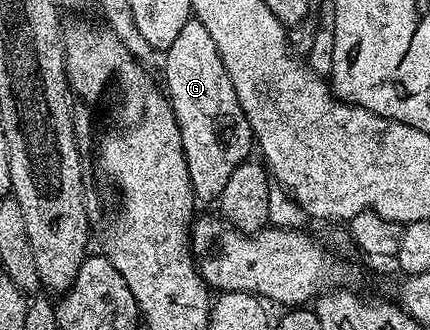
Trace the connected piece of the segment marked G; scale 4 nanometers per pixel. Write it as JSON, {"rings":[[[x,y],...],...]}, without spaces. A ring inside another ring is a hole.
{"rings":[[[190,19],[183,27],[183,31],[179,31],[175,43],[171,43],[171,47],[164,50],[163,57],[165,57],[165,85],[169,88],[167,98],[173,106],[173,113],[181,128],[183,151],[187,159],[187,171],[194,198],[198,202],[216,202],[223,187],[227,187],[227,179],[231,179],[231,171],[235,171],[235,167],[250,160],[252,153],[249,152],[254,152],[255,149],[253,132],[243,115],[243,107],[239,105],[235,87],[231,85],[231,79],[227,75],[227,67],[223,67],[223,59],[219,59],[219,47],[215,47],[215,39],[211,39],[211,31],[207,31],[203,23]]]}

